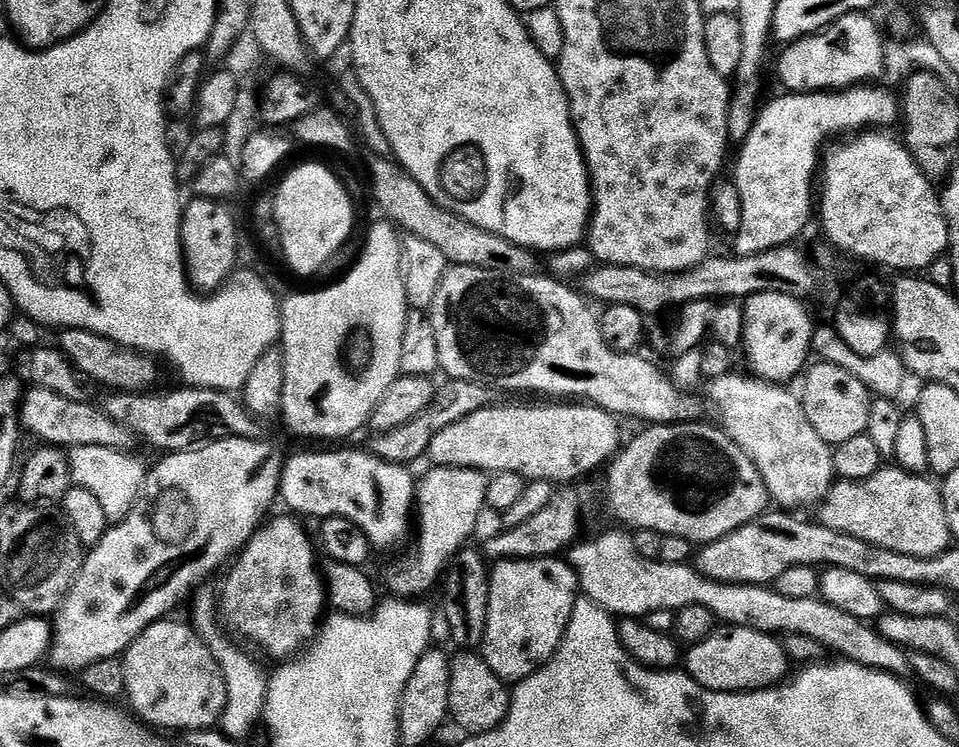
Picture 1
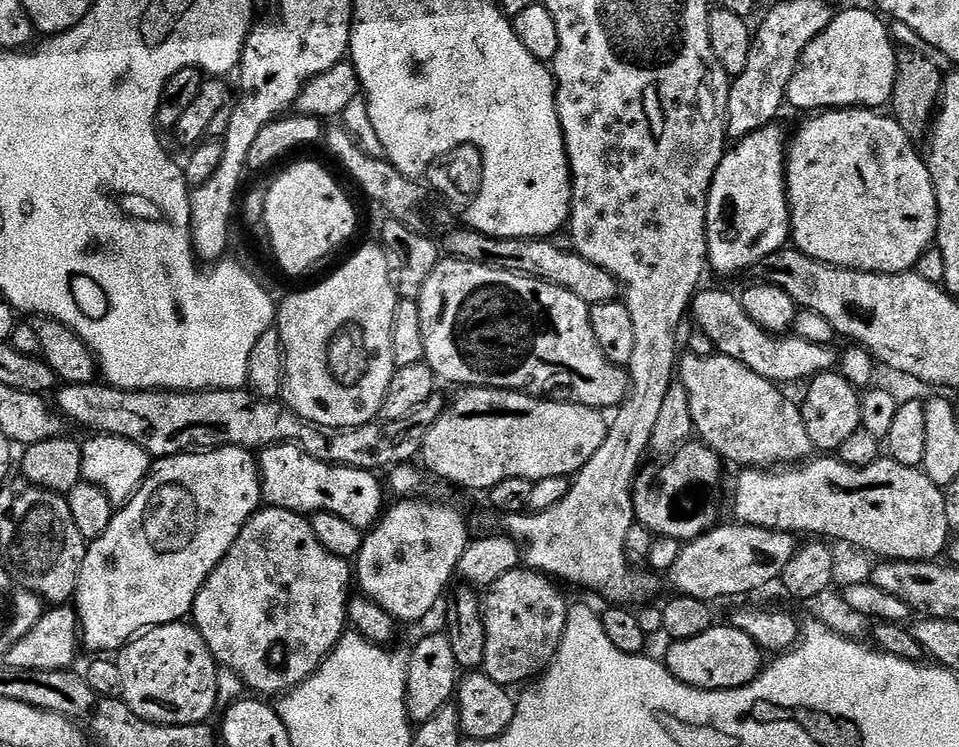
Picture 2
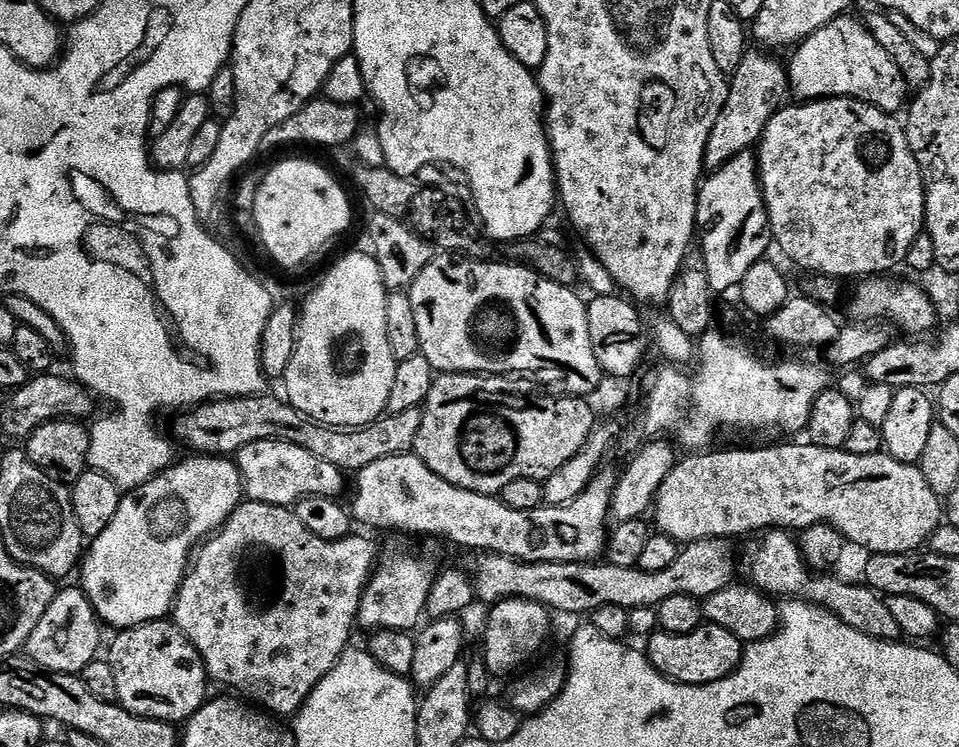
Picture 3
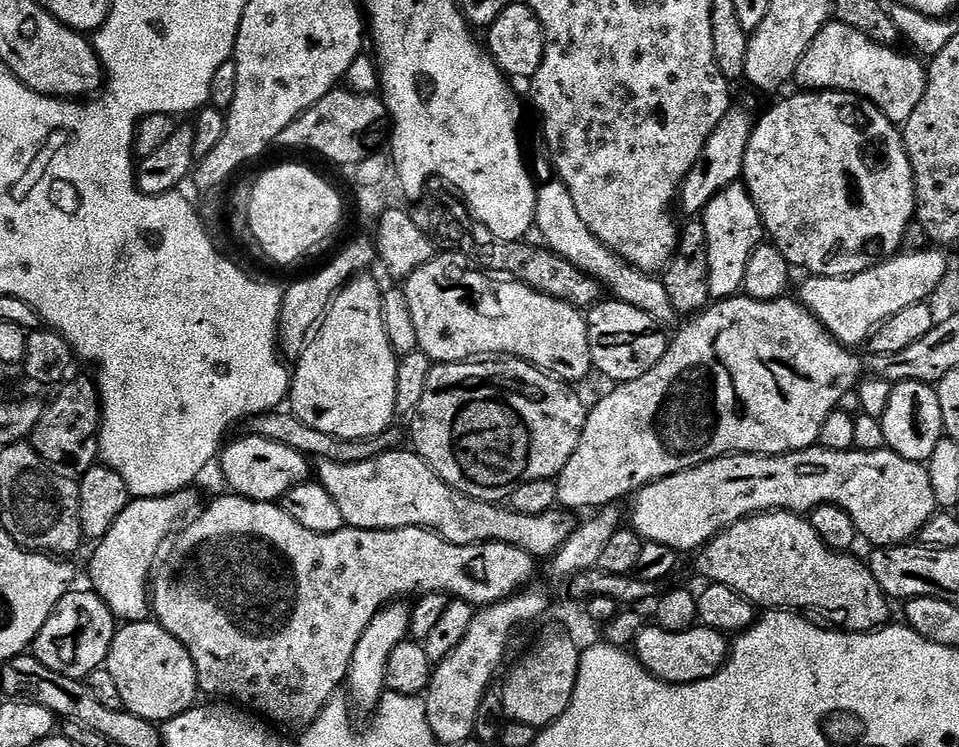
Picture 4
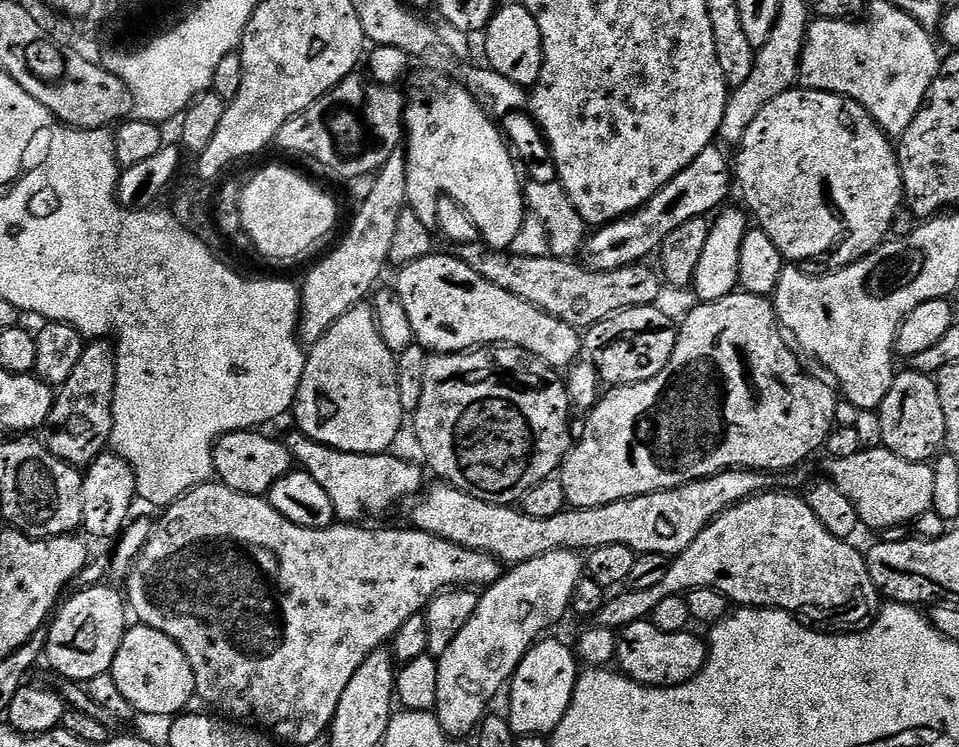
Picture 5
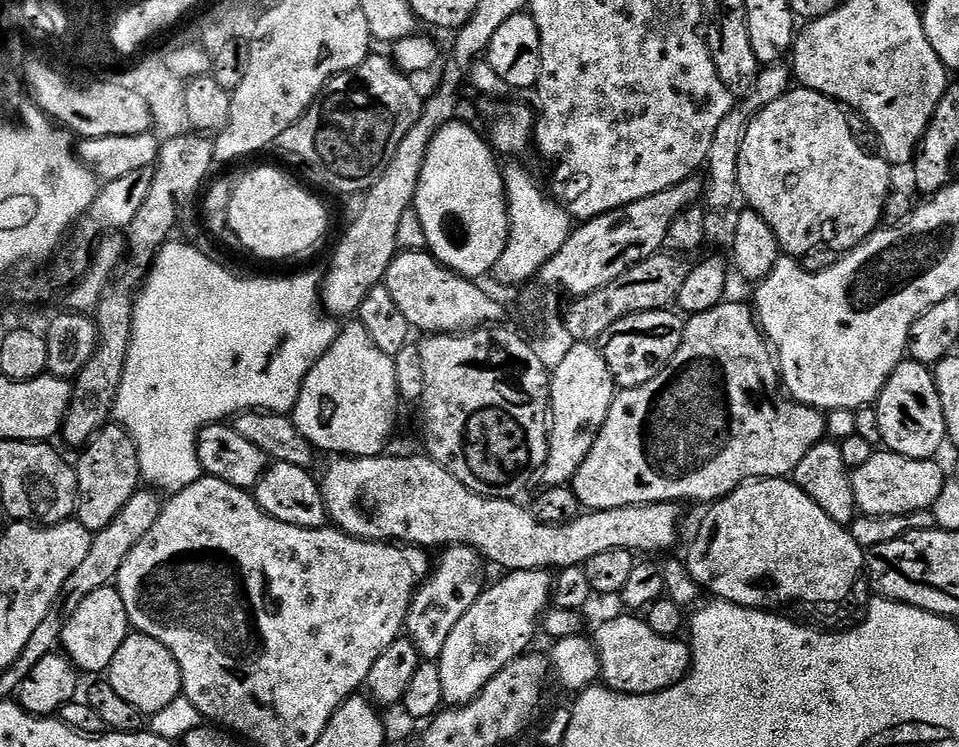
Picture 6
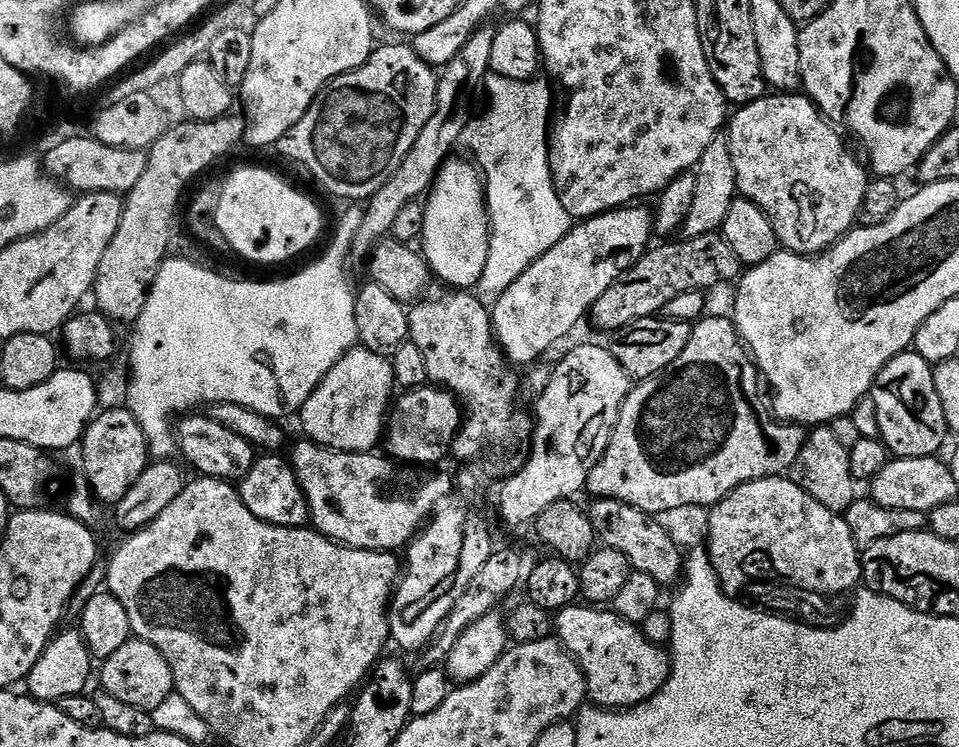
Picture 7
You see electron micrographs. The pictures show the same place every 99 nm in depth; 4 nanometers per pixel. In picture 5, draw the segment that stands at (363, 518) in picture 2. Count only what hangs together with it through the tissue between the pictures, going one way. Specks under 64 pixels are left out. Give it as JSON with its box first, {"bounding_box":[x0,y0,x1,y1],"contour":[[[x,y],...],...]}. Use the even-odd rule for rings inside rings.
{"bounding_box":[212,430,294,496],"contour":[[[260,430],[231,432],[216,441],[212,450],[212,466],[219,483],[247,496],[264,496],[272,489],[274,482],[293,471],[294,461],[288,453],[287,443],[280,441],[279,444],[262,433]]]}

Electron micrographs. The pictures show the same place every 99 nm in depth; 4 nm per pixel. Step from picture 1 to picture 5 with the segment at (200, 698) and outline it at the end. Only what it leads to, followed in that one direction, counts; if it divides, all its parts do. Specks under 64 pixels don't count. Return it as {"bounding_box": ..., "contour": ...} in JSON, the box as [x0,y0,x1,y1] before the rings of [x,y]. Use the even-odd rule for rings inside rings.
{"bounding_box":[111,623,196,718],"contour":[[[137,623],[136,628],[129,627],[122,638],[122,646],[118,646],[118,654],[112,663],[111,674],[114,682],[118,682],[118,690],[130,702],[133,710],[143,716],[168,716],[175,718],[185,711],[184,708],[196,696],[196,683],[194,682],[194,670],[182,654],[182,650],[162,630],[147,628],[142,623]]]}

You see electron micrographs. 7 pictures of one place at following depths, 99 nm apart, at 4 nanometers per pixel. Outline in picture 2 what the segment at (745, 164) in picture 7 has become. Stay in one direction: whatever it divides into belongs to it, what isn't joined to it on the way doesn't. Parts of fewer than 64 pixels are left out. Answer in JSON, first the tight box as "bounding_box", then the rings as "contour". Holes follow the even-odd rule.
{"bounding_box":[786,108,938,274],"contour":[[[834,108],[812,114],[796,132],[796,137],[791,137],[786,148],[786,175],[788,178],[788,209],[792,219],[791,243],[802,254],[815,260],[826,262],[830,266],[839,268],[852,268],[855,272],[881,272],[882,274],[898,274],[911,272],[917,267],[924,252],[935,245],[936,231],[938,230],[938,202],[936,201],[936,187],[930,178],[925,157],[916,153],[917,145],[898,126],[898,122],[888,114],[871,108]]]}

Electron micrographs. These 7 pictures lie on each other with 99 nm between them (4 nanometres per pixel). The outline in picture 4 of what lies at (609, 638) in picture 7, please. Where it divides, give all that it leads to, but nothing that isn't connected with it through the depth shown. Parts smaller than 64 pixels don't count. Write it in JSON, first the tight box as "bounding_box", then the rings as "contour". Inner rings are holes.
{"bounding_box":[634,626,730,684],"contour":[[[645,626],[634,645],[634,655],[641,666],[667,684],[693,684],[710,678],[728,660],[729,651],[730,640],[725,633],[703,626],[685,632],[667,632]]]}

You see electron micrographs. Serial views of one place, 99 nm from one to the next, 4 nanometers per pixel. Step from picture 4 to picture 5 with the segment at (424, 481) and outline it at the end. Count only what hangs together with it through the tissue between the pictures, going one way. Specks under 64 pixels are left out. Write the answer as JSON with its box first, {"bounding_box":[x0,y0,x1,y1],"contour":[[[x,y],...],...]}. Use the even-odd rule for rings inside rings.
{"bounding_box":[286,430,425,522],"contour":[[[292,430],[286,437],[286,443],[293,461],[303,472],[310,474],[322,490],[326,490],[330,502],[334,502],[336,518],[340,522],[360,522],[363,516],[380,516],[403,500],[411,501],[425,487],[425,469],[419,463],[416,465],[408,460],[399,460],[393,454],[343,452],[314,442],[299,430]]]}

